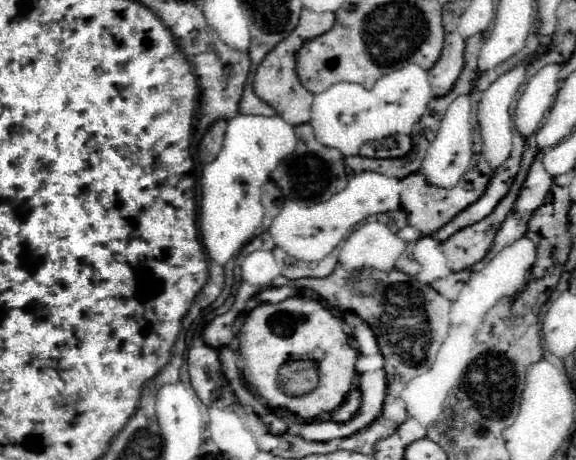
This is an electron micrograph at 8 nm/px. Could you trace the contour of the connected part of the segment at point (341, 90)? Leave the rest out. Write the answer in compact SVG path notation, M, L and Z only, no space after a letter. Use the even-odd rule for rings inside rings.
M403 66L401 70L393 70L381 76L371 90L365 90L353 82L339 82L329 90L315 94L311 104L309 122L315 130L315 138L325 144L341 150L344 157L357 155L356 147L381 140L393 134L411 134L413 124L427 110L427 102L431 96L431 86L427 80L427 72L421 66Z

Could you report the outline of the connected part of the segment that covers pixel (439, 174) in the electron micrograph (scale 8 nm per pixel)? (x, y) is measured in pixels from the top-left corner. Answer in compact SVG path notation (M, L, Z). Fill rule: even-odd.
M461 94L461 98L455 98L455 102L447 108L445 118L441 120L441 128L435 136L435 140L431 142L431 148L427 150L427 156L423 160L423 174L427 176L427 180L435 186L441 188L451 188L459 182L459 178L465 174L471 156L473 156L473 142L471 142L471 94Z

